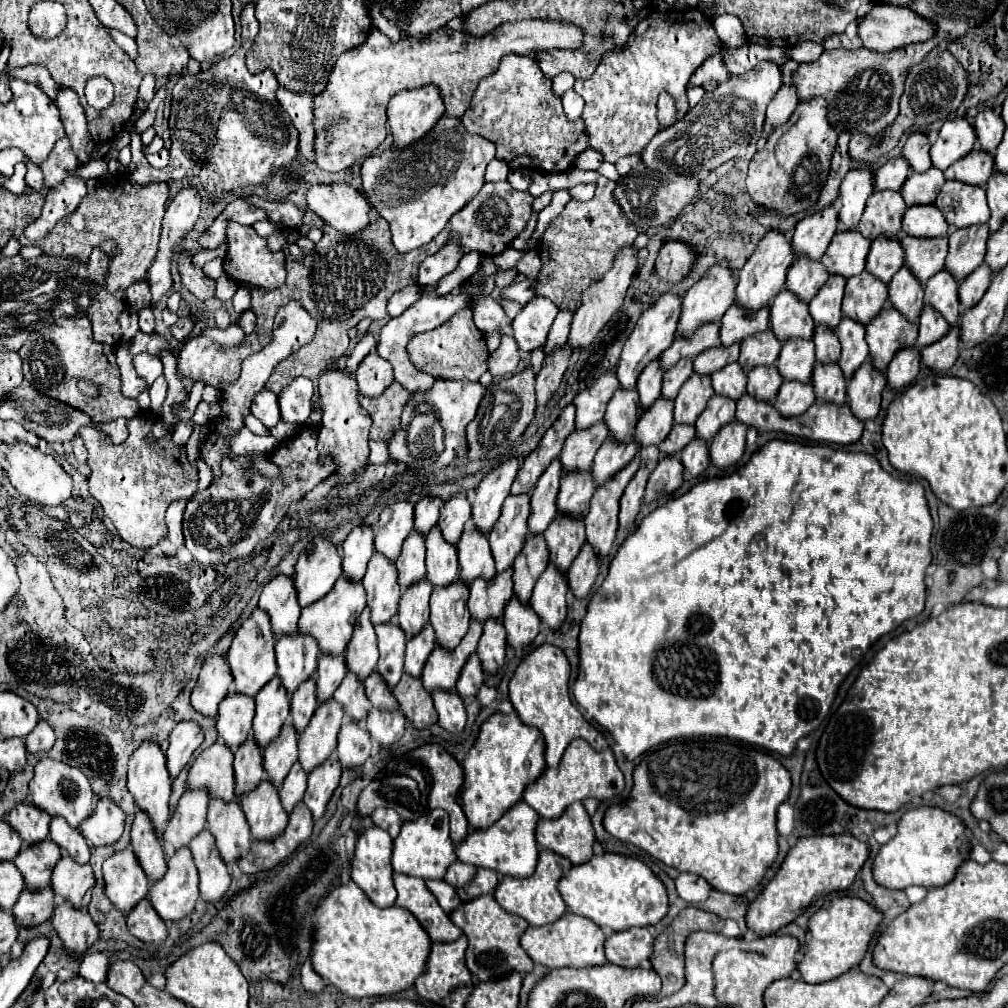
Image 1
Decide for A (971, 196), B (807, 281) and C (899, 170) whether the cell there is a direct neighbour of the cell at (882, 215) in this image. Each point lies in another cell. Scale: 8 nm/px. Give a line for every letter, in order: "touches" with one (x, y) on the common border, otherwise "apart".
A: apart
B: apart
C: touches (887, 190)

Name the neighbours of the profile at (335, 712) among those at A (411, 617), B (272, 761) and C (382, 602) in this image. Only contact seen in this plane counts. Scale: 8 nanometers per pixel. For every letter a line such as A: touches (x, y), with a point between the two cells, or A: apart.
A: apart
B: touches (297, 748)
C: apart

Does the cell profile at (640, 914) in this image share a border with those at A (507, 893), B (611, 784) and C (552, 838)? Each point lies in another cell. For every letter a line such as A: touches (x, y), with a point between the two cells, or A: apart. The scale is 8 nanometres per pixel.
A: touches (560, 892)
B: apart
C: touches (584, 862)

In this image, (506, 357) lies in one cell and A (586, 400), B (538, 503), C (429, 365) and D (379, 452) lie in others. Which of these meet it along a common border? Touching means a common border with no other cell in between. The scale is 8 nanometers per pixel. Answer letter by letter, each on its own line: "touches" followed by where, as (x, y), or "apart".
A: apart
B: apart
C: touches (487, 361)
D: apart

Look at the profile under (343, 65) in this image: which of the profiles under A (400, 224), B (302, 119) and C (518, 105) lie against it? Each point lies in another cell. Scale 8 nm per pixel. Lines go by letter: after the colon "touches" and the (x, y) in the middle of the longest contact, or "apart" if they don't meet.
A: touches (452, 117)
B: touches (314, 130)
C: touches (491, 73)

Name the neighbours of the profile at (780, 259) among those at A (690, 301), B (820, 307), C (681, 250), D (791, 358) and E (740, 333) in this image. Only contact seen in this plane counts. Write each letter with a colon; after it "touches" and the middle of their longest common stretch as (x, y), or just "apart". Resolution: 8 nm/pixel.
A: touches (734, 288)
B: apart
C: apart
D: apart
E: touches (749, 312)

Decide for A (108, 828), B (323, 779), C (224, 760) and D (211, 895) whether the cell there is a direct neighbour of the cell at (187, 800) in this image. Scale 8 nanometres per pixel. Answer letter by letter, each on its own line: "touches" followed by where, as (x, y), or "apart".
A: apart
B: apart
C: touches (200, 789)
D: touches (195, 837)

